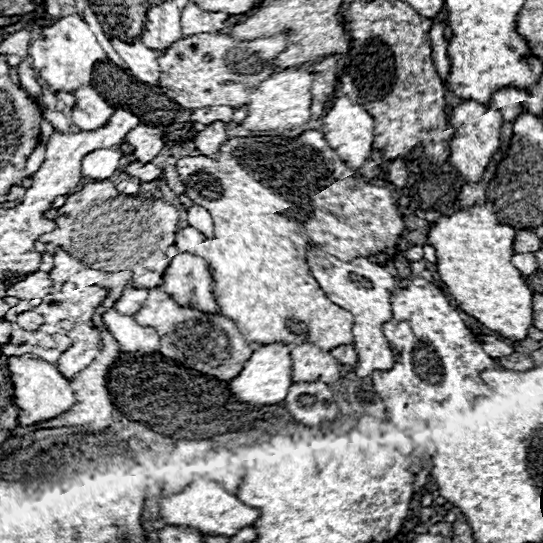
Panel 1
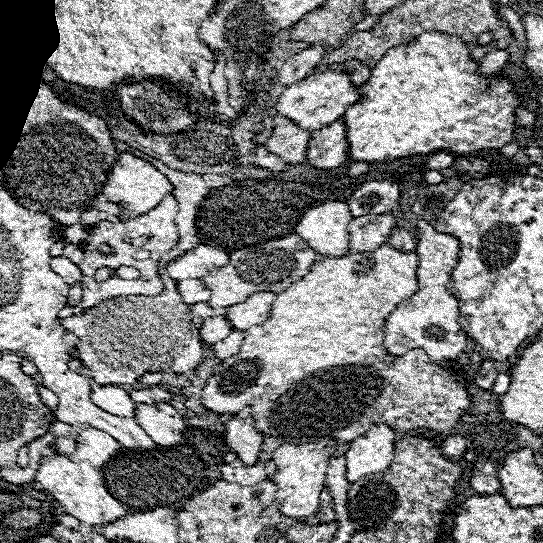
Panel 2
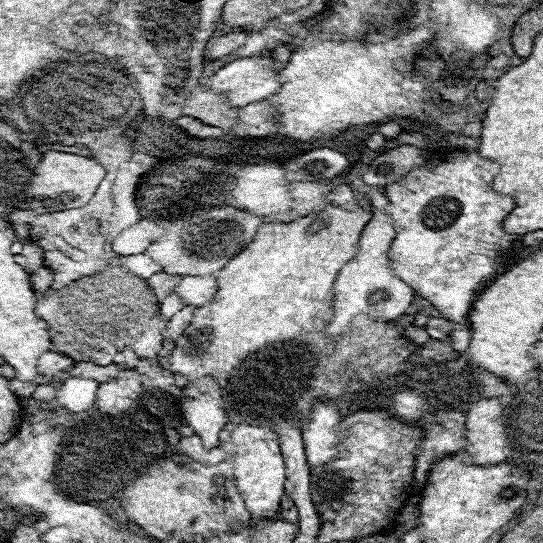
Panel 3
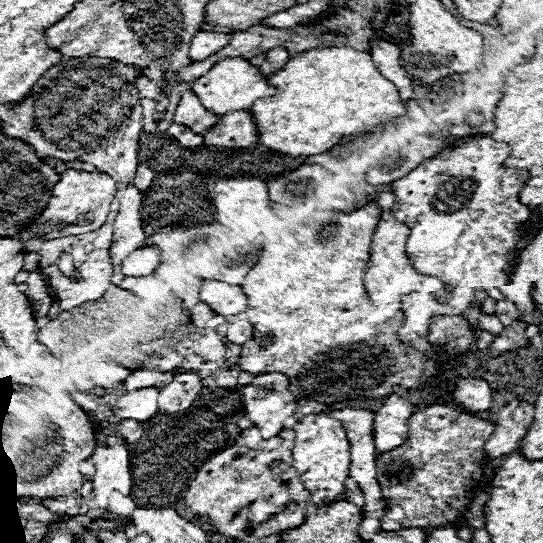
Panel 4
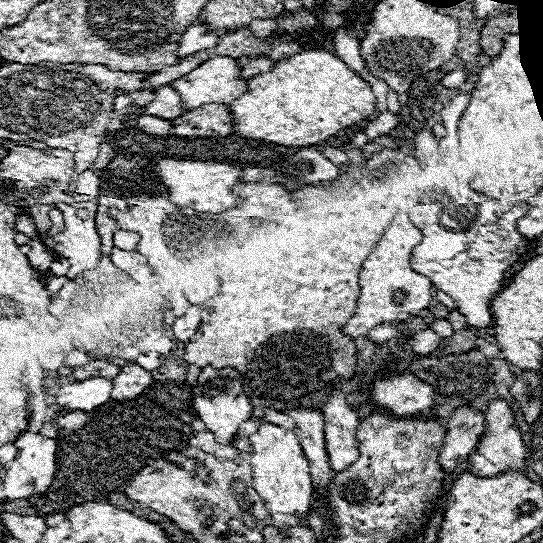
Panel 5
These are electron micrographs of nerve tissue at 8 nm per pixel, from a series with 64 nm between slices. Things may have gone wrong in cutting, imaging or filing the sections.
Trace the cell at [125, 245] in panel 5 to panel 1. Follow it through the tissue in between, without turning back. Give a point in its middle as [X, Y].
[125, 328]

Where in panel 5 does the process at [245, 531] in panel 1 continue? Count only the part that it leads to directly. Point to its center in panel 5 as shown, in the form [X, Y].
[256, 66]

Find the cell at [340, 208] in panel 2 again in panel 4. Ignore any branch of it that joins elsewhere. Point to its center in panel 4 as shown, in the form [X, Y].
[243, 206]

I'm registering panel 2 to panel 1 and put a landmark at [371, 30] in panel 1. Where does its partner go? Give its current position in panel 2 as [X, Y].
[367, 539]

